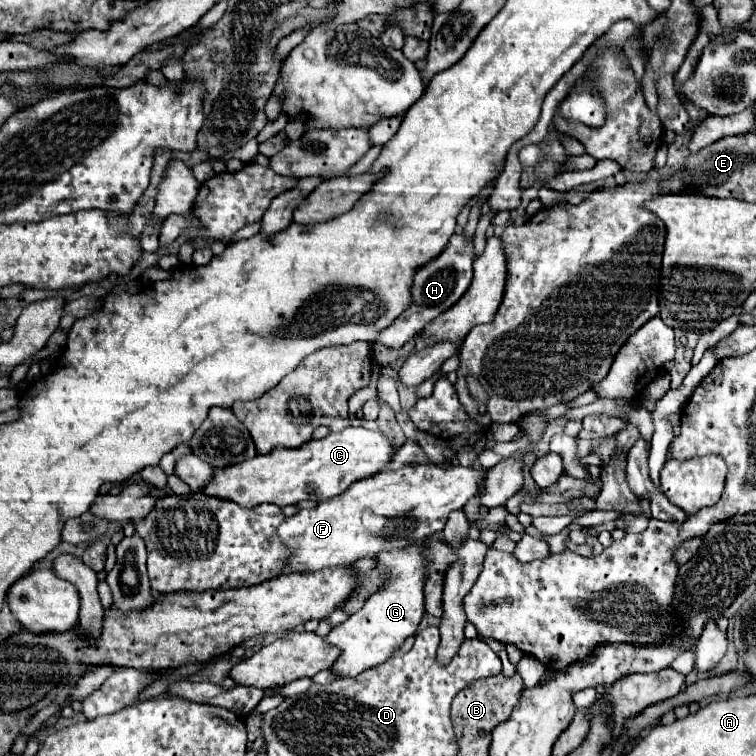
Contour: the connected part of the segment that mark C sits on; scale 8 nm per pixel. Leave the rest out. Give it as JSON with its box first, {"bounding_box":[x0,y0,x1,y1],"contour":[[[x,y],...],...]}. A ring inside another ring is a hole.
{"bounding_box":[202,427,394,509],"contour":[[[346,427],[340,433],[328,433],[324,439],[308,441],[296,449],[274,447],[268,455],[256,455],[244,463],[214,469],[212,479],[202,491],[208,497],[228,499],[248,509],[260,503],[286,507],[304,499],[324,501],[340,495],[354,481],[374,475],[392,459],[392,451],[394,445],[386,435],[362,427]]]}

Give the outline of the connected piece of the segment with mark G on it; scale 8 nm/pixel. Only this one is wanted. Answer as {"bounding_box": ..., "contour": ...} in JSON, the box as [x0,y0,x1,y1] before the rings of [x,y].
{"bounding_box":[324,547,426,677],"contour":[[[406,547],[396,551],[380,551],[376,555],[378,561],[384,565],[390,579],[386,581],[384,589],[374,593],[364,607],[350,615],[344,623],[334,627],[324,641],[332,647],[340,649],[338,659],[334,661],[332,673],[336,677],[356,677],[362,671],[376,667],[390,659],[390,655],[400,649],[406,637],[416,633],[416,627],[424,615],[424,579],[426,579],[426,565],[420,547]]]}

